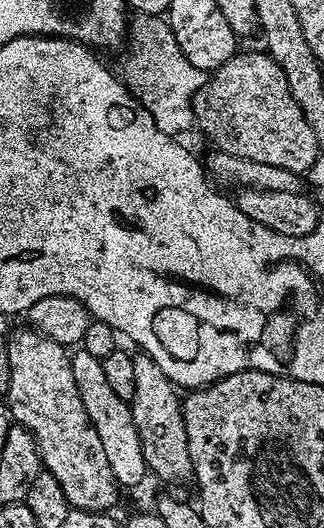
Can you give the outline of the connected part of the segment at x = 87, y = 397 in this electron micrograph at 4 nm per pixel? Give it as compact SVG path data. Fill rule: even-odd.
M79 350L71 356L71 365L73 366L73 378L77 382L77 390L81 394L81 402L85 406L85 414L91 426L97 430L97 438L101 438L101 446L105 449L105 458L109 458L109 470L111 477L119 484L120 489L135 488L143 480L143 475L148 475L149 469L147 463L143 460L143 451L141 450L141 441L135 429L135 423L131 417L131 405L128 401L119 400L113 390L102 382L97 382L97 361L93 354Z

